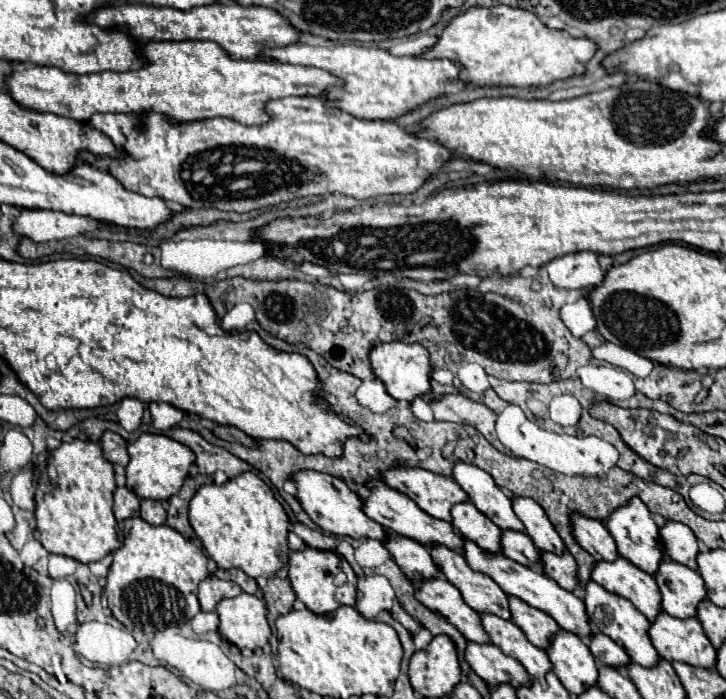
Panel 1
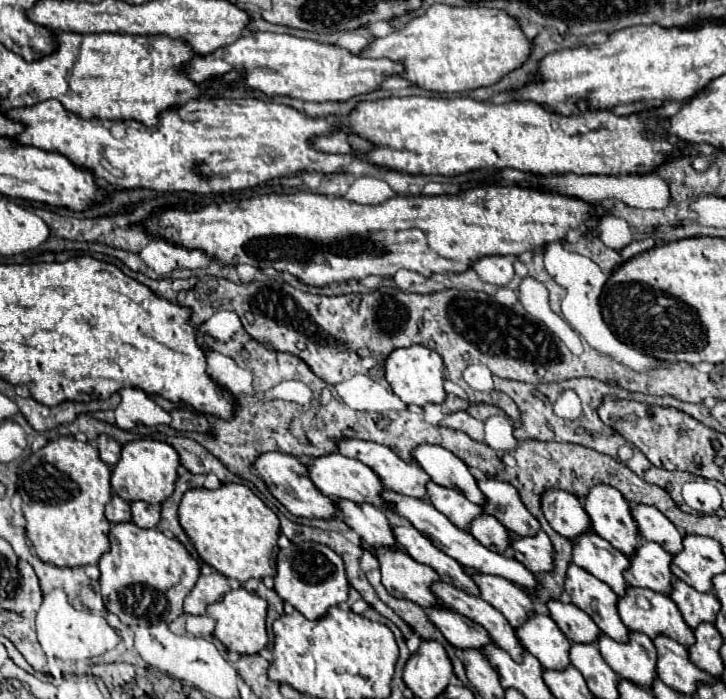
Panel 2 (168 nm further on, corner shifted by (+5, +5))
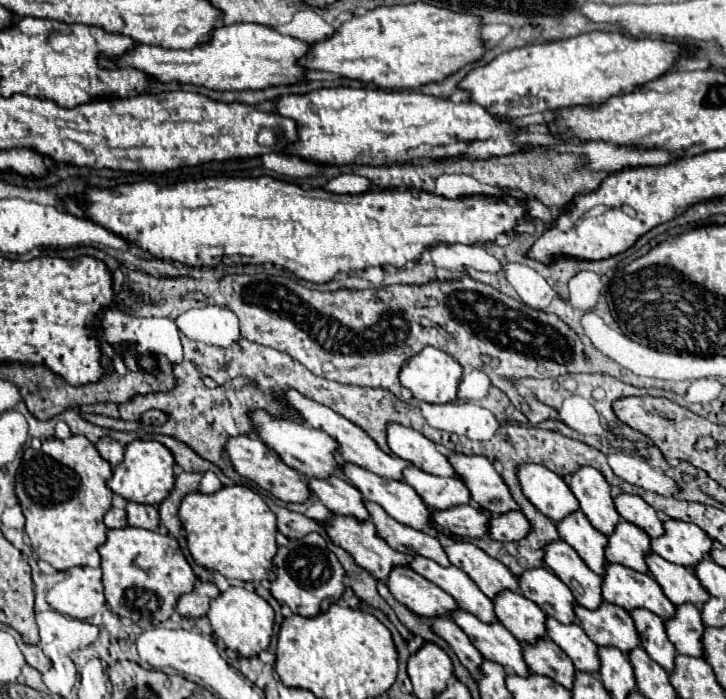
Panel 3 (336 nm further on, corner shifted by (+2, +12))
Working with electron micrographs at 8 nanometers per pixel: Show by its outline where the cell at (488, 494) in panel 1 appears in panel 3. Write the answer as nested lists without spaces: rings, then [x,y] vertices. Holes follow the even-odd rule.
[[[389,424],[387,440],[395,456],[411,460],[411,464],[421,468],[423,472],[429,472],[435,476],[453,476],[453,478],[459,476],[451,466],[449,458],[443,456],[437,450],[435,442],[425,438],[421,432],[401,424]]]

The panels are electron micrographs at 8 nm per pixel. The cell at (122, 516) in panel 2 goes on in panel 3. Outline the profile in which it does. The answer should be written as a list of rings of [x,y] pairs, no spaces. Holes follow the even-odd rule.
[[[111,508],[105,514],[105,526],[107,528],[125,528],[127,526],[127,512],[119,508]]]

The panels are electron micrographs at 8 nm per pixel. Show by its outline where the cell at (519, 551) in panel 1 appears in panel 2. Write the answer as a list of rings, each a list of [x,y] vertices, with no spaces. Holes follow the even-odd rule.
[[[482,513],[480,517],[476,517],[470,527],[468,533],[482,543],[486,549],[494,551],[494,553],[504,553],[504,549],[510,547],[510,533],[506,531],[506,527],[494,519],[492,515]]]

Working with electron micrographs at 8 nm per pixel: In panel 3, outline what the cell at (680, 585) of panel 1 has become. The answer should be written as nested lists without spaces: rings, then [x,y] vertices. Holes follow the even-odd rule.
[[[619,522],[617,532],[609,536],[605,556],[609,562],[649,574],[645,558],[651,554],[651,538],[645,530],[629,522]]]

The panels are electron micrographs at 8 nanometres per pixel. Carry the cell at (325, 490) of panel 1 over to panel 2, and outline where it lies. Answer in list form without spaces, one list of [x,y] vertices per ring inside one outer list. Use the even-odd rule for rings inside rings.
[[[268,451],[260,453],[252,467],[260,475],[260,479],[266,483],[268,491],[296,517],[308,517],[308,519],[330,519],[336,513],[336,505],[330,497],[322,495],[310,481],[306,467],[292,455],[278,453],[278,451]]]

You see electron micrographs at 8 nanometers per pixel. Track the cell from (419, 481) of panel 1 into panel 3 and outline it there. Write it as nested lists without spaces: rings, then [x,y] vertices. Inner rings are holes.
[[[289,390],[289,392],[285,394],[285,400],[287,400],[287,404],[289,404],[291,408],[295,408],[295,410],[299,410],[299,412],[303,414],[303,418],[305,418],[305,422],[307,422],[309,426],[327,432],[329,436],[333,436],[333,438],[339,442],[339,454],[341,454],[341,460],[343,460],[343,462],[351,462],[351,464],[355,464],[355,466],[361,466],[361,468],[365,468],[365,470],[369,470],[369,472],[373,472],[373,474],[379,474],[381,478],[403,480],[403,468],[407,468],[409,462],[403,460],[403,458],[399,458],[399,456],[393,456],[393,454],[383,452],[383,450],[377,446],[377,442],[375,442],[365,430],[361,430],[359,426],[355,426],[355,424],[349,422],[347,418],[339,416],[339,414],[333,412],[331,408],[325,408],[325,406],[321,406],[321,404],[317,404],[317,402],[305,398],[305,396],[301,396],[297,390]]]

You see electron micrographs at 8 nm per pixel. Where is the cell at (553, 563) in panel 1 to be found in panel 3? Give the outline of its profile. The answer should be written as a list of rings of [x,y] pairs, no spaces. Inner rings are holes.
[[[509,512],[491,516],[489,536],[499,542],[519,542],[531,532],[531,524],[523,512]]]

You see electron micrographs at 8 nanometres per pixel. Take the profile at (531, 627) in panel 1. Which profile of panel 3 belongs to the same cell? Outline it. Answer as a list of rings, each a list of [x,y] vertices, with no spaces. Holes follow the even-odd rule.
[[[455,540],[445,546],[445,552],[451,564],[461,568],[481,588],[485,596],[495,598],[503,590],[519,590],[519,582],[511,574],[511,570],[505,568],[505,564],[501,564],[499,560],[491,558],[481,548],[473,546],[471,542]]]

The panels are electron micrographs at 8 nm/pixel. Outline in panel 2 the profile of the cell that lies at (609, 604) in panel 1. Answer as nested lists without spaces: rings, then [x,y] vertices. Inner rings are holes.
[[[570,563],[566,571],[564,591],[570,595],[576,607],[580,607],[584,613],[592,617],[592,621],[598,625],[602,633],[620,643],[626,643],[628,629],[622,623],[616,609],[618,595],[606,583],[580,569],[578,565]]]

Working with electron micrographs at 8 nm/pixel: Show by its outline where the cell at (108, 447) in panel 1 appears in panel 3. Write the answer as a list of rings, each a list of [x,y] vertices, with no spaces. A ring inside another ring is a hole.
[[[103,436],[99,438],[99,442],[95,444],[99,454],[111,464],[111,466],[117,466],[121,460],[123,460],[123,452],[125,452],[125,446],[119,444],[117,440],[113,440],[111,436]]]

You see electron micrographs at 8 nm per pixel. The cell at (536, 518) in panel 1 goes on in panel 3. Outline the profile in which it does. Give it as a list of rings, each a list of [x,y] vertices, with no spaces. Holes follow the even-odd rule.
[[[457,454],[451,456],[449,462],[453,464],[455,472],[461,476],[465,486],[471,490],[471,498],[483,510],[491,514],[521,510],[519,504],[513,500],[507,484],[495,472],[493,464],[487,458]]]

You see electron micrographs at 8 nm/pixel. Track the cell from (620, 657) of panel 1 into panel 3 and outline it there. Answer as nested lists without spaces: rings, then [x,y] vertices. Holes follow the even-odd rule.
[[[533,568],[519,576],[519,586],[523,596],[533,600],[547,616],[553,616],[561,624],[577,622],[575,606],[571,590],[547,568]]]

